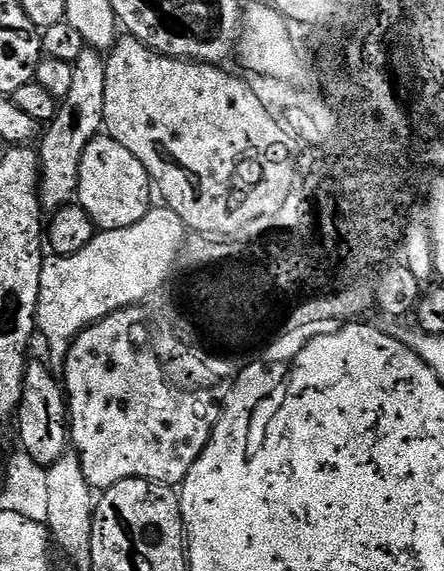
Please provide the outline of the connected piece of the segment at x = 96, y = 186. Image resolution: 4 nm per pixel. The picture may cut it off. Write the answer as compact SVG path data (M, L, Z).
M100 133L85 149L85 157L81 157L81 173L79 174L78 206L84 207L99 231L125 229L129 225L137 225L141 217L145 217L153 206L153 184L145 165L125 149L117 140L106 133Z

